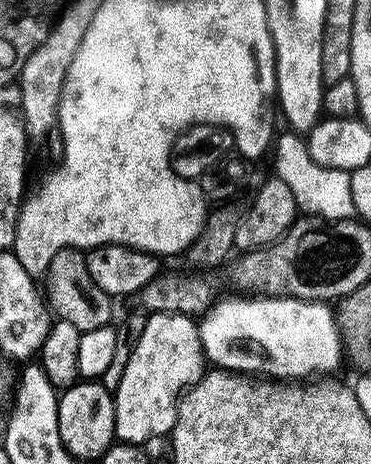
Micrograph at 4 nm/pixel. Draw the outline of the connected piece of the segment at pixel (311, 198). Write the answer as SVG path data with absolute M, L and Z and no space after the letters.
M288 132L289 134L278 133L275 138L275 145L271 150L271 158L273 154L273 170L272 173L279 180L283 180L283 184L287 184L287 188L291 188L291 196L295 196L295 204L297 205L298 211L302 215L312 216L314 218L319 218L322 220L336 220L339 218L353 218L355 211L353 209L353 197L351 196L351 180L349 179L350 171L348 170L339 170L337 168L323 168L321 164L315 164L309 156L309 145L306 142L306 139L302 137L300 133L297 132Z

